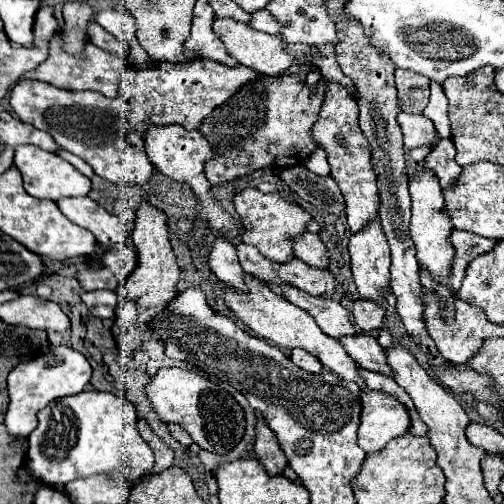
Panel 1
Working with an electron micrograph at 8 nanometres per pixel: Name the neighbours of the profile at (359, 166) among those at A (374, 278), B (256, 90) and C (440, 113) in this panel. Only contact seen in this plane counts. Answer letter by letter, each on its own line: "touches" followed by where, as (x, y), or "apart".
A: touches (365, 225)
B: touches (318, 115)
C: apart

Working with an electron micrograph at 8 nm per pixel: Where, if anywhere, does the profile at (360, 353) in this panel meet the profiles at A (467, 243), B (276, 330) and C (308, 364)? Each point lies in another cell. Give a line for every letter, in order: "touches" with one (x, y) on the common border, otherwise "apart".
A: apart
B: touches (348, 353)
C: apart

